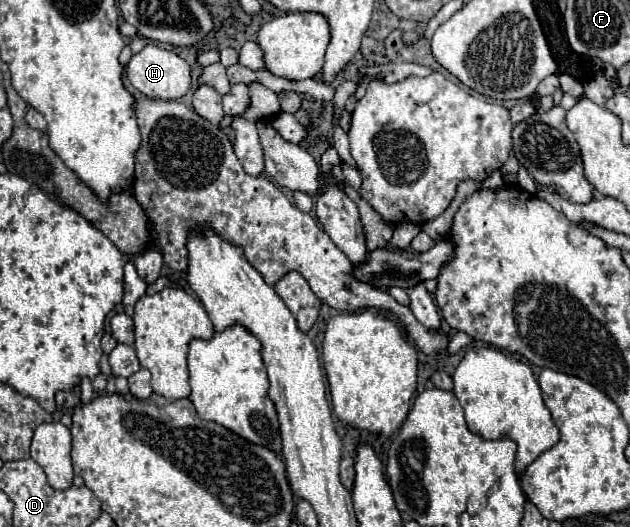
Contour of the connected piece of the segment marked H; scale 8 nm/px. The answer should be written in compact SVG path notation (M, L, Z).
M154 44L144 46L138 54L130 58L130 62L126 64L126 76L136 90L140 90L144 96L154 100L178 100L190 88L190 66L186 64L186 60Z

